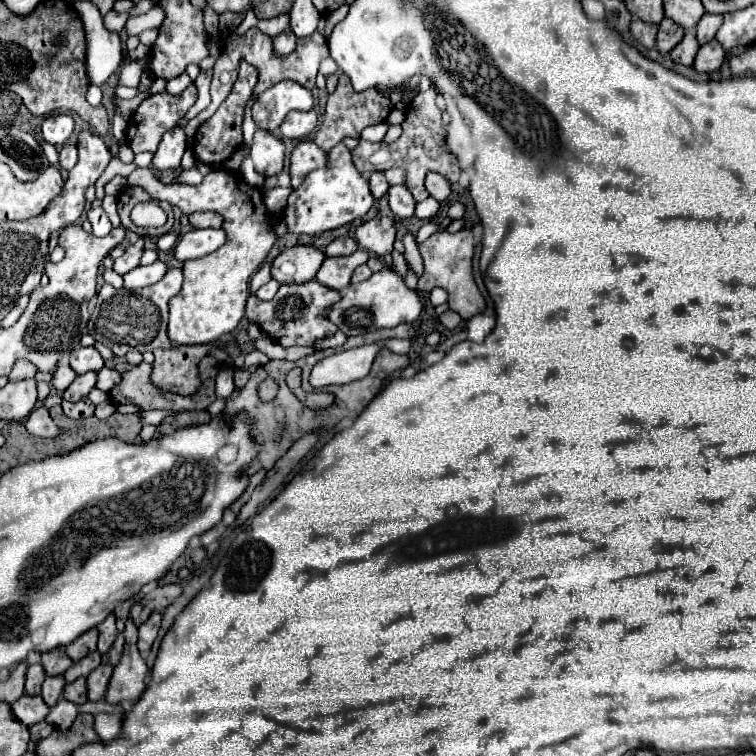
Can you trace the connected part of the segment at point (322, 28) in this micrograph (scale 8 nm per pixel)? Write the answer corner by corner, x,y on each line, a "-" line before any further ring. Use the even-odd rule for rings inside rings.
345,4
340,6
337,10
329,13
327,16
324,16
321,19
317,28
319,33
327,40
335,24
343,20
345,16
348,14
348,11
349,11
349,6

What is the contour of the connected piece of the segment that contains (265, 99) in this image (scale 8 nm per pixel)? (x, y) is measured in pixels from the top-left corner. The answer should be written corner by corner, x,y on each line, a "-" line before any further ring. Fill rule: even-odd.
283,80
271,88
267,88
253,102
253,120
259,128
277,132
283,118
291,110
311,110
313,96
301,84

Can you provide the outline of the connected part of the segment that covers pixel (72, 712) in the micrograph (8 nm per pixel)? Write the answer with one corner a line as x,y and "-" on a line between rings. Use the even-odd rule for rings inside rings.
59,700
59,704
55,704
55,708
51,708
51,712
47,714
45,720
51,726
55,726
55,730
67,732
67,728
71,728
75,716
77,716
77,706
71,704
69,700

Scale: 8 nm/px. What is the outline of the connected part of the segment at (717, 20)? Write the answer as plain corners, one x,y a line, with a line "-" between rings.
705,14
705,16
699,20
699,24
697,24
697,40
699,40
699,44
705,44
705,42
713,40
713,38
715,38
715,32
717,32
719,26
721,26
721,22
723,22
723,16

